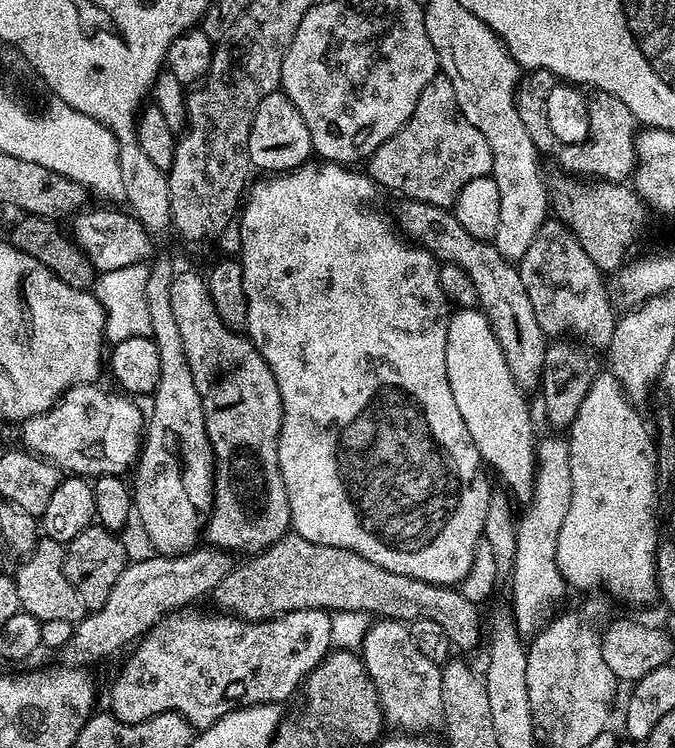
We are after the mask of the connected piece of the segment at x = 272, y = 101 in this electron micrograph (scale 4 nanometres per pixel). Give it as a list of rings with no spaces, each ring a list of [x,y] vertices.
[[[283,90],[266,94],[266,98],[258,102],[258,110],[254,110],[254,122],[250,126],[248,157],[253,169],[261,168],[264,174],[292,172],[309,163],[312,155],[310,130],[306,130],[306,122],[302,114],[298,114],[298,106],[290,102]]]

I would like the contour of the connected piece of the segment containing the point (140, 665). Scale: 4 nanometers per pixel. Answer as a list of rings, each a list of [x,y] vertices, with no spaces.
[[[187,606],[169,612],[145,632],[127,653],[128,661],[121,666],[112,684],[112,693],[108,696],[107,707],[112,715],[122,722],[133,724],[163,712],[177,712],[192,724],[193,729],[203,730],[214,726],[218,718],[245,704],[284,702],[292,691],[295,693],[301,687],[304,677],[330,651],[332,618],[323,608],[287,612],[285,616],[275,616],[273,620],[242,620],[239,616],[221,614],[216,610],[199,612],[198,609],[196,606]]]

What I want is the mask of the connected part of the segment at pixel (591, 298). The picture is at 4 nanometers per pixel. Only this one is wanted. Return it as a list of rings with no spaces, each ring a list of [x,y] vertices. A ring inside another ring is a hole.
[[[555,218],[545,220],[538,234],[534,234],[534,242],[530,242],[530,250],[526,250],[526,254],[518,261],[518,267],[522,286],[526,286],[526,295],[534,306],[534,318],[538,318],[538,326],[542,326],[545,337],[560,338],[571,334],[587,342],[593,349],[608,349],[610,338],[614,338],[618,316],[617,313],[612,313],[612,300],[604,285],[605,273],[594,266],[594,262],[590,262],[590,254],[582,250],[582,242],[564,223]]]

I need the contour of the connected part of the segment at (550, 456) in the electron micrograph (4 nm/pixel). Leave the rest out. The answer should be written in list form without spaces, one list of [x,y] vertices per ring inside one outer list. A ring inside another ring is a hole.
[[[552,434],[539,441],[536,447],[536,477],[532,496],[523,505],[524,513],[519,513],[516,522],[516,553],[510,573],[512,580],[512,606],[510,612],[516,617],[516,627],[521,633],[532,634],[541,627],[540,615],[547,604],[560,600],[566,591],[564,576],[558,570],[558,530],[572,497],[570,478],[570,450],[563,435]]]

